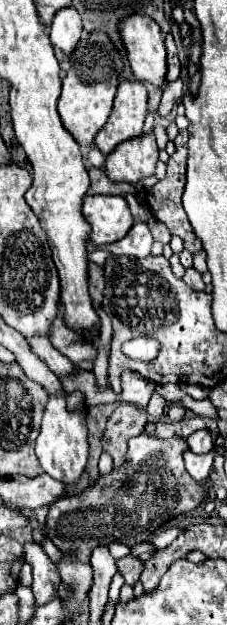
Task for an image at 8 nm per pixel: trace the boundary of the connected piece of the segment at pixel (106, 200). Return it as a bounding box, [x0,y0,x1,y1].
[83,195,133,247]

